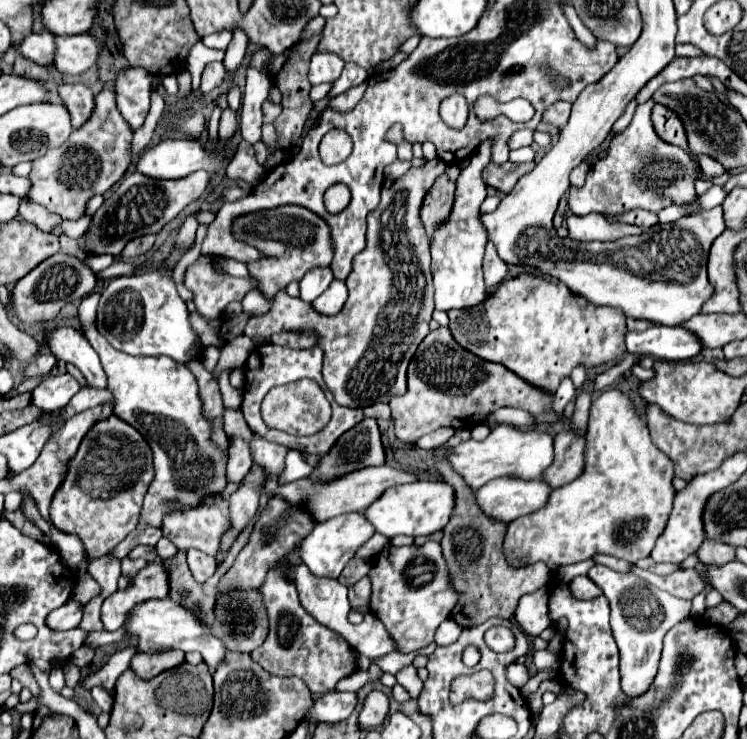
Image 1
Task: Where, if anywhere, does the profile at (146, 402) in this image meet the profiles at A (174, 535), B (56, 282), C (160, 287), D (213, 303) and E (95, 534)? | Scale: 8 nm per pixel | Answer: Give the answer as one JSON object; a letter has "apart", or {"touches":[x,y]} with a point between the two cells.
{"A":{"touches":[179,509]},"B":{"touches":[88,294]},"C":{"touches":[123,350]},"D":"apart","E":{"touches":[152,460]}}

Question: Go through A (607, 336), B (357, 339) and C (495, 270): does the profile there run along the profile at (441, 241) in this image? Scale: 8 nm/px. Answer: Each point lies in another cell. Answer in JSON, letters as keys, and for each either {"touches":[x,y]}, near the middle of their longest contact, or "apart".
{"A":{"touches":[470,307]},"B":{"touches":[431,273]},"C":{"touches":[482,268]}}

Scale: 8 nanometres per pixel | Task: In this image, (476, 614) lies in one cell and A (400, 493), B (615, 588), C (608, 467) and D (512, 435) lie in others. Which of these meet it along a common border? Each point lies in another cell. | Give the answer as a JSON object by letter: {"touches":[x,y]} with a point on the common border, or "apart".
{"A":{"touches":[453,502]},"B":"apart","C":{"touches":[521,567]},"D":{"touches":[456,472]}}

